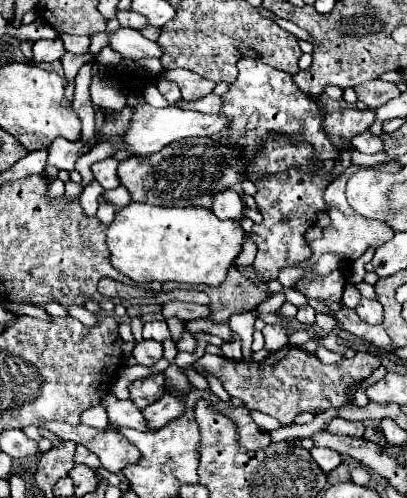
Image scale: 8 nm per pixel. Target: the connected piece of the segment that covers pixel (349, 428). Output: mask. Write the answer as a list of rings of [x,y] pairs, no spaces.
[[[335,417],[335,419],[329,421],[327,431],[335,433],[335,435],[362,437],[365,432],[365,425],[363,423],[355,423],[355,421],[347,421],[347,419],[341,419],[341,417]]]

